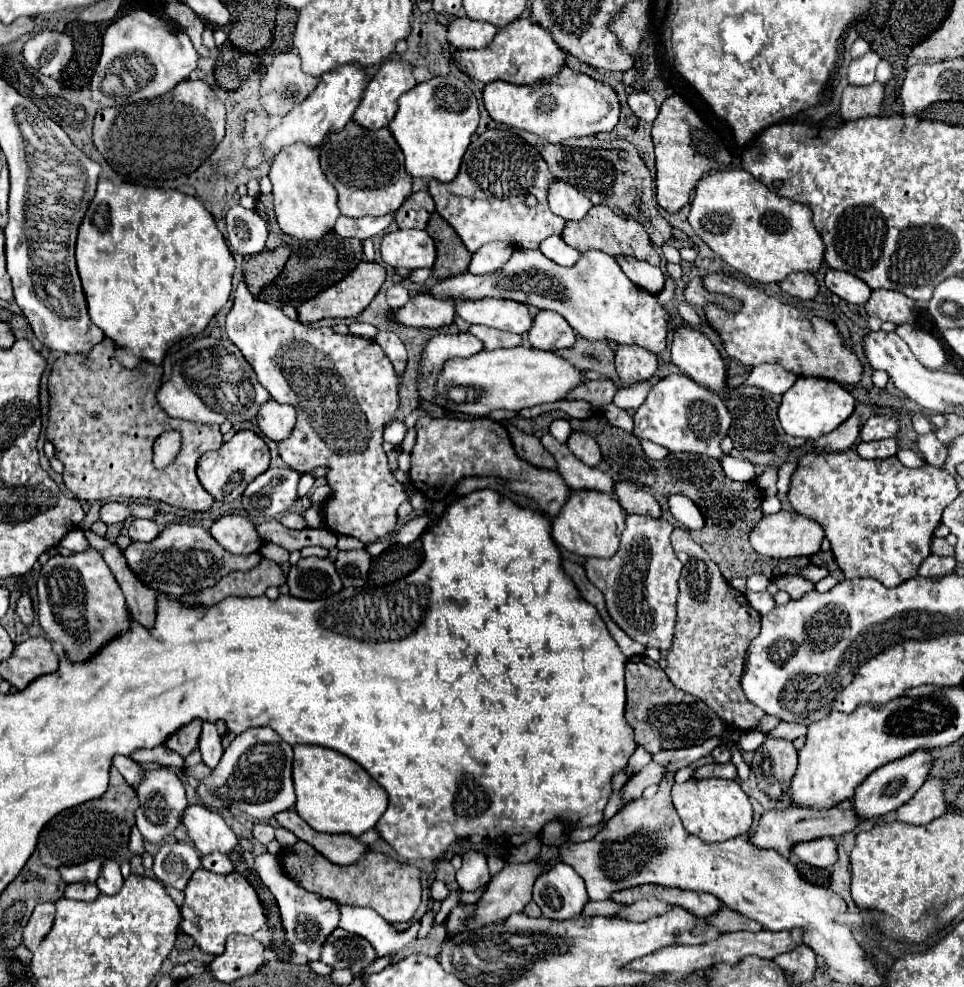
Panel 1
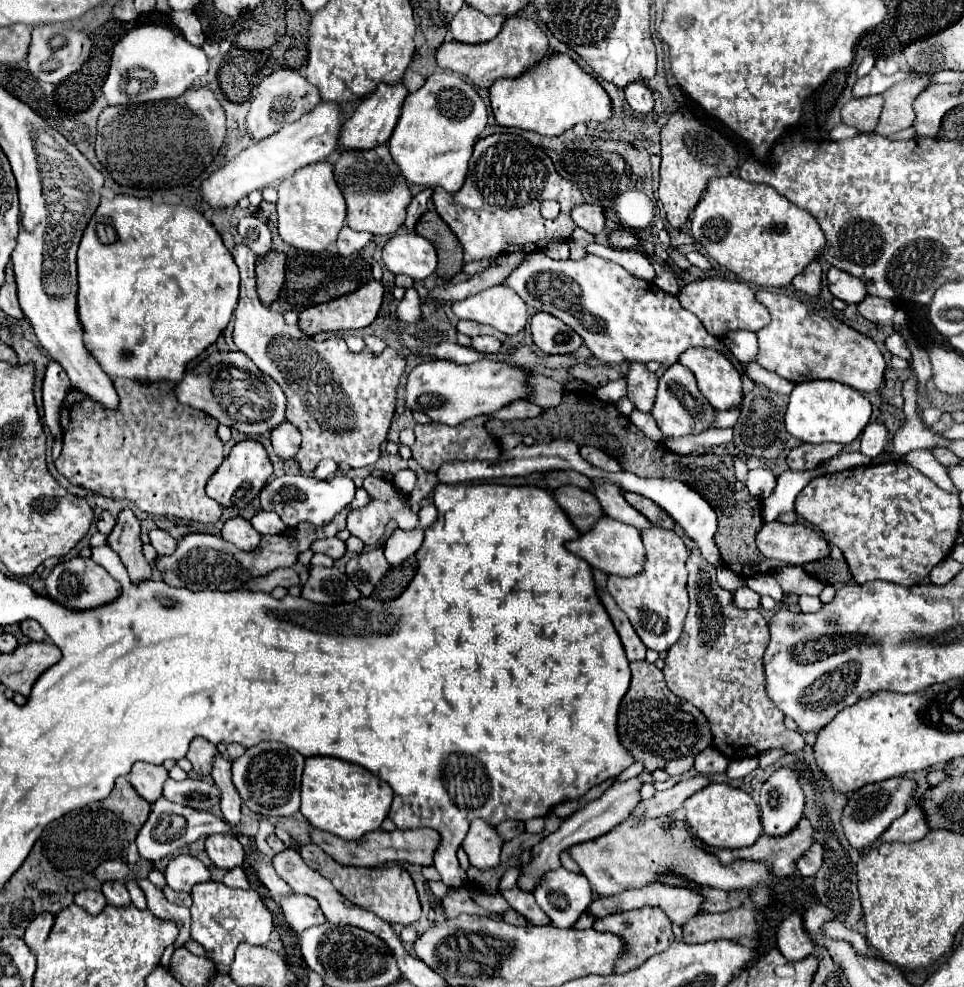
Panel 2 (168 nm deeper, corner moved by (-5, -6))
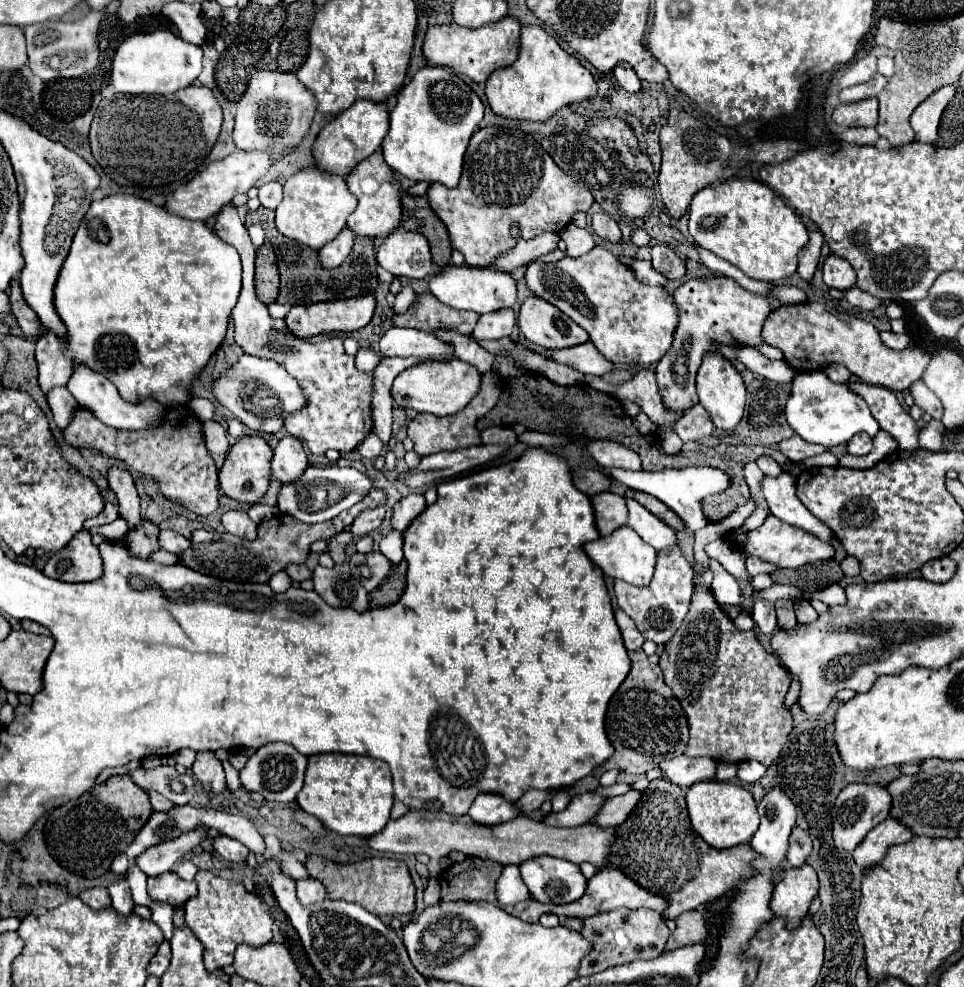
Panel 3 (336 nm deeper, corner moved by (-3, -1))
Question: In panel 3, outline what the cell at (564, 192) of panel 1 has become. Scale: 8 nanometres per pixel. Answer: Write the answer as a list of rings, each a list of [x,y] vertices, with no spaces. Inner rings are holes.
[[[595,213],[593,215],[593,229],[595,233],[609,243],[619,243],[621,241],[621,229],[617,225],[617,221],[605,213]]]

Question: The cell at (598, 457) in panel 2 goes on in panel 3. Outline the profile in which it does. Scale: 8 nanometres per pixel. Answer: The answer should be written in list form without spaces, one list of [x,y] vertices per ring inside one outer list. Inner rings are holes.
[[[591,441],[587,451],[595,457],[595,461],[605,469],[629,469],[629,471],[643,471],[641,459],[635,451],[627,449],[615,441]]]

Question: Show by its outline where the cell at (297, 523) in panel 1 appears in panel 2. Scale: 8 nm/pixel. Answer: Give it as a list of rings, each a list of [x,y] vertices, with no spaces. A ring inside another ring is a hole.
[[[259,512],[251,518],[251,524],[261,534],[279,534],[279,532],[283,534],[287,530],[283,520],[275,512]]]

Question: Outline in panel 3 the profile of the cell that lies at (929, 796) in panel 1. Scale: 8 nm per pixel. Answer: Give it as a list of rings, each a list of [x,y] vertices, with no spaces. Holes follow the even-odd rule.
[[[887,817],[887,821],[879,823],[869,835],[865,835],[861,845],[853,851],[853,859],[857,867],[865,871],[877,865],[891,845],[907,843],[911,837],[913,835],[909,833],[909,829],[905,829],[905,825],[897,823],[897,819],[893,821],[893,817]]]

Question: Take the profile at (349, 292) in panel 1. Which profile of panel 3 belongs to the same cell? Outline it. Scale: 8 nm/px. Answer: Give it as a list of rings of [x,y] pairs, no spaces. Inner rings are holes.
[[[363,295],[363,297],[353,297],[345,301],[331,301],[331,303],[313,303],[309,307],[291,307],[291,311],[285,315],[285,325],[287,329],[299,337],[299,339],[309,339],[319,333],[333,333],[333,331],[343,331],[351,333],[361,327],[365,327],[375,311],[375,299],[373,295]]]

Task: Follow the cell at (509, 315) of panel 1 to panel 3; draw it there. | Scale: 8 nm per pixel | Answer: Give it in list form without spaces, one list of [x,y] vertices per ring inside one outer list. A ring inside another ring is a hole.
[[[447,265],[439,275],[429,279],[429,291],[447,307],[475,311],[479,315],[499,311],[503,307],[513,307],[517,299],[517,287],[509,273],[501,273],[489,267],[471,267],[471,265]]]

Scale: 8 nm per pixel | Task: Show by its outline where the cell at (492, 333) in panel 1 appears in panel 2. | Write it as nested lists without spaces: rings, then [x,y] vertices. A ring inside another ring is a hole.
[[[459,320],[459,324],[457,324],[457,330],[459,330],[461,334],[467,334],[469,338],[475,338],[475,336],[489,334],[489,336],[495,336],[495,338],[499,338],[499,342],[503,342],[503,344],[509,340],[509,338],[507,338],[503,332],[499,332],[499,330],[491,328],[491,326],[481,326],[479,322],[473,322],[473,320]]]

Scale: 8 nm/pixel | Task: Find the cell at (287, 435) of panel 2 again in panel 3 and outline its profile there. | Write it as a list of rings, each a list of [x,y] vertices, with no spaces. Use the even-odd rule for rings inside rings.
[[[289,435],[283,437],[275,447],[275,455],[271,459],[271,475],[281,485],[289,485],[291,481],[297,481],[301,473],[305,473],[307,465],[307,453],[303,451],[301,441]]]

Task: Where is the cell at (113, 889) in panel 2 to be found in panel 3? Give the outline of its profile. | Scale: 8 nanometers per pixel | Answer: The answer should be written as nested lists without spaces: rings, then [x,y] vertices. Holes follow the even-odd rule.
[[[123,879],[117,881],[117,883],[113,883],[113,885],[109,887],[109,895],[111,895],[111,901],[113,901],[113,909],[115,909],[117,913],[121,913],[121,915],[125,915],[125,917],[133,913],[135,903],[133,903],[133,899],[131,899],[129,885],[127,885]]]

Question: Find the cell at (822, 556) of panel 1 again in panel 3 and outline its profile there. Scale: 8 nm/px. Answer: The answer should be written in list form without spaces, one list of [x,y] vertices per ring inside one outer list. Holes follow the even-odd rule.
[[[835,559],[821,561],[815,565],[805,565],[801,569],[777,569],[771,573],[771,579],[775,583],[787,583],[795,585],[801,591],[817,591],[827,585],[839,583],[843,579],[843,571]]]

